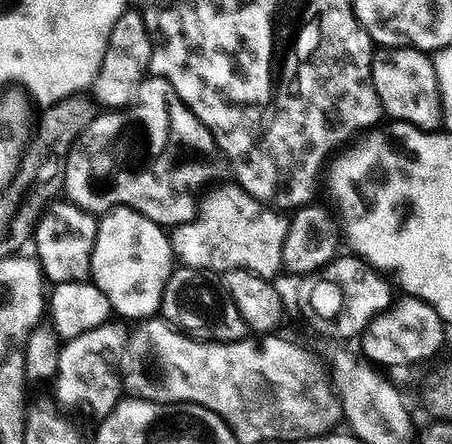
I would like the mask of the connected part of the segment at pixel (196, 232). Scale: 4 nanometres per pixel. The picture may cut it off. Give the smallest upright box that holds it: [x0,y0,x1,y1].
[170,183,288,279]

